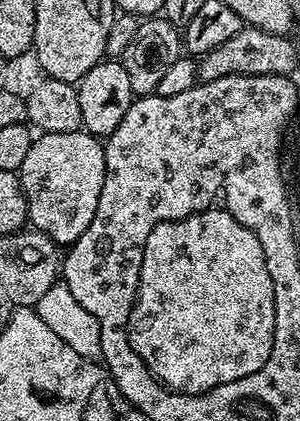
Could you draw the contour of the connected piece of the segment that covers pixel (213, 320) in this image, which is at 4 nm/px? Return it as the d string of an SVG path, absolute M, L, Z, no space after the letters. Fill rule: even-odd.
M221 206L155 226L143 246L137 301L129 319L129 341L155 379L169 391L186 396L198 396L215 386L255 374L273 353L275 342L275 290L259 238Z

